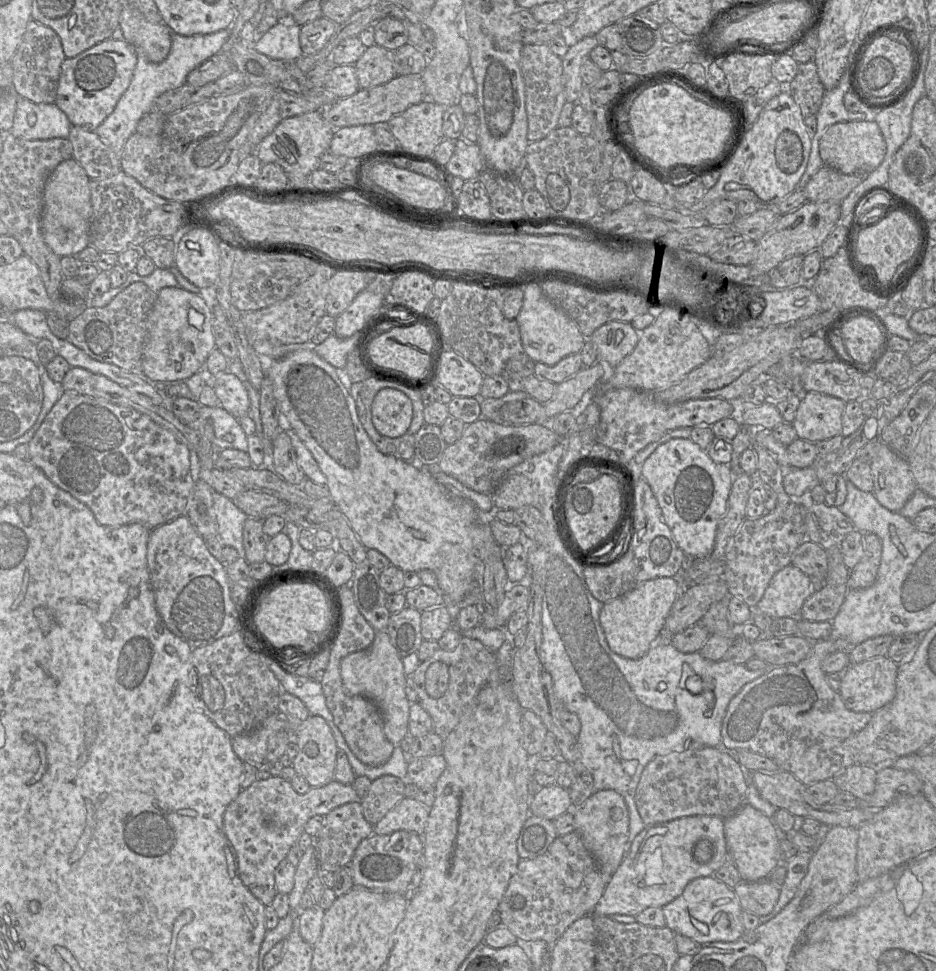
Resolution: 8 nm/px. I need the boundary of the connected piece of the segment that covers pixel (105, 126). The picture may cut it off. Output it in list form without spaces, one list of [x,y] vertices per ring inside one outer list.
[[[230,26],[215,33],[192,36],[172,32],[171,50],[161,63],[150,62],[143,51],[136,48],[137,65],[130,85],[113,112],[97,127],[95,133],[118,157],[121,157],[125,143],[136,132],[140,120],[152,110],[155,100],[163,93],[187,83],[187,76],[192,70],[213,55],[223,52],[223,46],[229,36]]]

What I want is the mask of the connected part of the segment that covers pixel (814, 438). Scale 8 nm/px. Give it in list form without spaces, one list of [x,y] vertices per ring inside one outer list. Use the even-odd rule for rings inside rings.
[[[804,392],[792,422],[799,439],[818,443],[842,433],[846,403],[820,392]]]

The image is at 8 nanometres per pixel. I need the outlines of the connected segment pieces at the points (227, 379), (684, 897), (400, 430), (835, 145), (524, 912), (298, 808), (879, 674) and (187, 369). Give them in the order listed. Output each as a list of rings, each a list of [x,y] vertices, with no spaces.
[[[230,371],[211,376],[209,383],[220,400],[221,407],[239,419],[248,415],[250,400],[245,385]]]
[[[712,876],[691,881],[679,897],[662,909],[668,928],[675,934],[689,937],[699,944],[735,942],[745,934],[743,910],[734,889]]]
[[[384,388],[375,395],[371,413],[372,423],[380,435],[399,438],[411,425],[413,404],[405,393],[393,388]]]
[[[874,120],[839,122],[826,129],[819,141],[819,153],[825,166],[844,174],[867,175],[882,163],[886,142]]]
[[[573,831],[558,836],[542,855],[533,859],[520,859],[517,870],[511,877],[497,910],[500,913],[502,924],[518,939],[542,940],[548,945],[553,945],[574,921],[592,914],[610,879],[600,871],[579,833]]]
[[[280,776],[256,780],[242,789],[223,816],[224,831],[235,851],[238,876],[242,883],[265,906],[270,906],[277,894],[275,869],[287,857],[290,848],[298,845],[308,820],[316,815],[325,816],[350,802],[361,802],[354,787],[336,780],[321,787],[311,787],[304,794],[297,793],[291,783]]]
[[[887,655],[850,664],[841,679],[840,696],[854,712],[874,713],[896,695],[898,664]]]
[[[180,286],[162,288],[147,319],[144,376],[152,382],[185,382],[200,371],[215,348],[212,312],[206,301]]]

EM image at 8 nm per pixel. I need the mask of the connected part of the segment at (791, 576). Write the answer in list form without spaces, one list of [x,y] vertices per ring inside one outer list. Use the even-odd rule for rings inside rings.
[[[790,564],[775,573],[754,609],[772,618],[799,617],[805,600],[812,593],[810,577]]]

